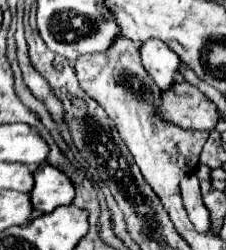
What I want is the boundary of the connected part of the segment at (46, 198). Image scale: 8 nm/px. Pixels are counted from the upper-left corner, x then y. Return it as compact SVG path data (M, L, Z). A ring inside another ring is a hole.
M41 163L33 171L35 187L31 191L33 207L41 213L51 213L57 207L71 205L75 199L75 187L69 177L49 163Z

